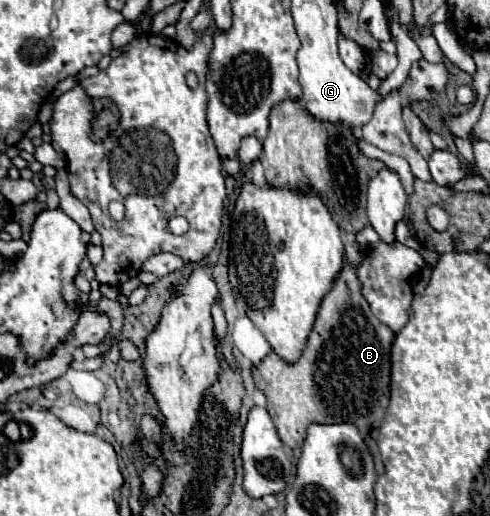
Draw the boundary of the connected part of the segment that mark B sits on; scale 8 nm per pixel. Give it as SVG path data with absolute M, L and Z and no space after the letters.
M344 263L330 291L320 303L312 333L308 335L304 357L296 363L286 363L274 351L270 351L258 365L254 365L254 381L264 391L268 401L268 413L276 425L280 439L288 447L302 443L306 427L310 423L342 423L350 421L358 425L366 437L374 455L376 473L384 473L380 461L376 433L382 425L382 417L390 401L390 351L394 343L394 331L382 325L368 307L368 301L360 293L360 281L356 267Z

